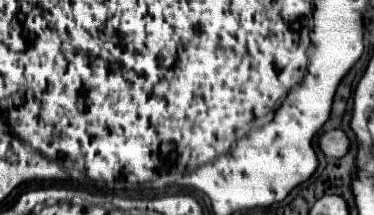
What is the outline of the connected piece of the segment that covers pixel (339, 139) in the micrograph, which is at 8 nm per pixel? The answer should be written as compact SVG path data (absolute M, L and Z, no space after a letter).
M331 130L325 132L319 140L321 150L325 152L325 156L333 156L333 158L343 158L349 148L351 148L351 140L343 130Z

